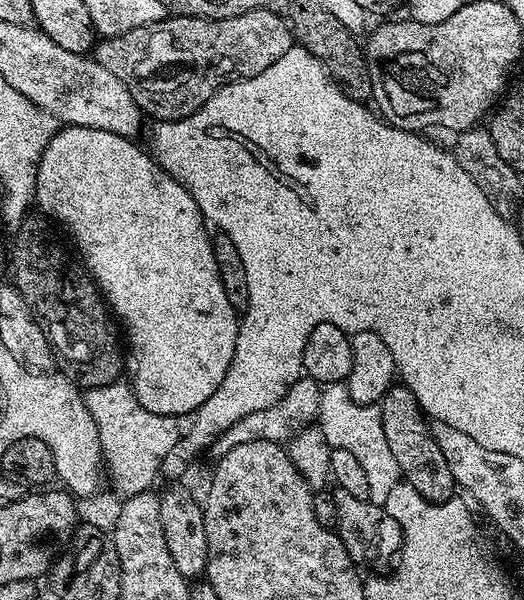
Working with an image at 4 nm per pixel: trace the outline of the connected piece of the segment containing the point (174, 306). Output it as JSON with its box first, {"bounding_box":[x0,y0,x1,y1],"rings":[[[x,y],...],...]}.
{"bounding_box":[34,126,240,418],"rings":[[[86,126],[61,127],[54,134],[54,138],[50,138],[40,159],[34,204],[35,207],[40,207],[37,209],[43,215],[51,218],[57,225],[65,224],[68,227],[69,234],[76,239],[76,244],[84,255],[83,267],[95,280],[100,295],[104,297],[115,319],[122,325],[122,332],[126,337],[126,376],[129,376],[127,379],[138,402],[154,414],[188,418],[198,406],[202,406],[202,402],[206,402],[206,398],[210,398],[210,394],[214,394],[214,390],[218,390],[222,378],[226,378],[226,370],[230,370],[230,362],[234,358],[236,335],[240,329],[238,310],[230,306],[230,298],[226,298],[226,290],[222,290],[222,278],[218,278],[218,262],[214,262],[210,228],[204,215],[198,210],[194,198],[161,164],[157,164],[145,149],[144,153],[136,144],[138,143],[135,139],[119,136],[110,130],[98,130]]]}

